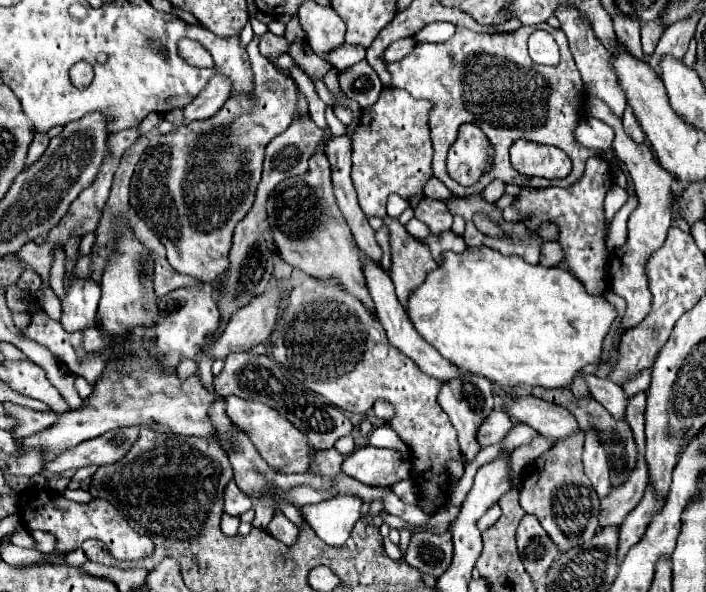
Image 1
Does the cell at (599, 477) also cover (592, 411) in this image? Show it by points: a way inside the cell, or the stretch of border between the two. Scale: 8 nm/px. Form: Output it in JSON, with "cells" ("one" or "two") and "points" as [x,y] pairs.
{"cells":"two","points":[[585,433],[588,430],[593,430],[599,434],[602,446],[607,454],[610,480],[613,487]]}

